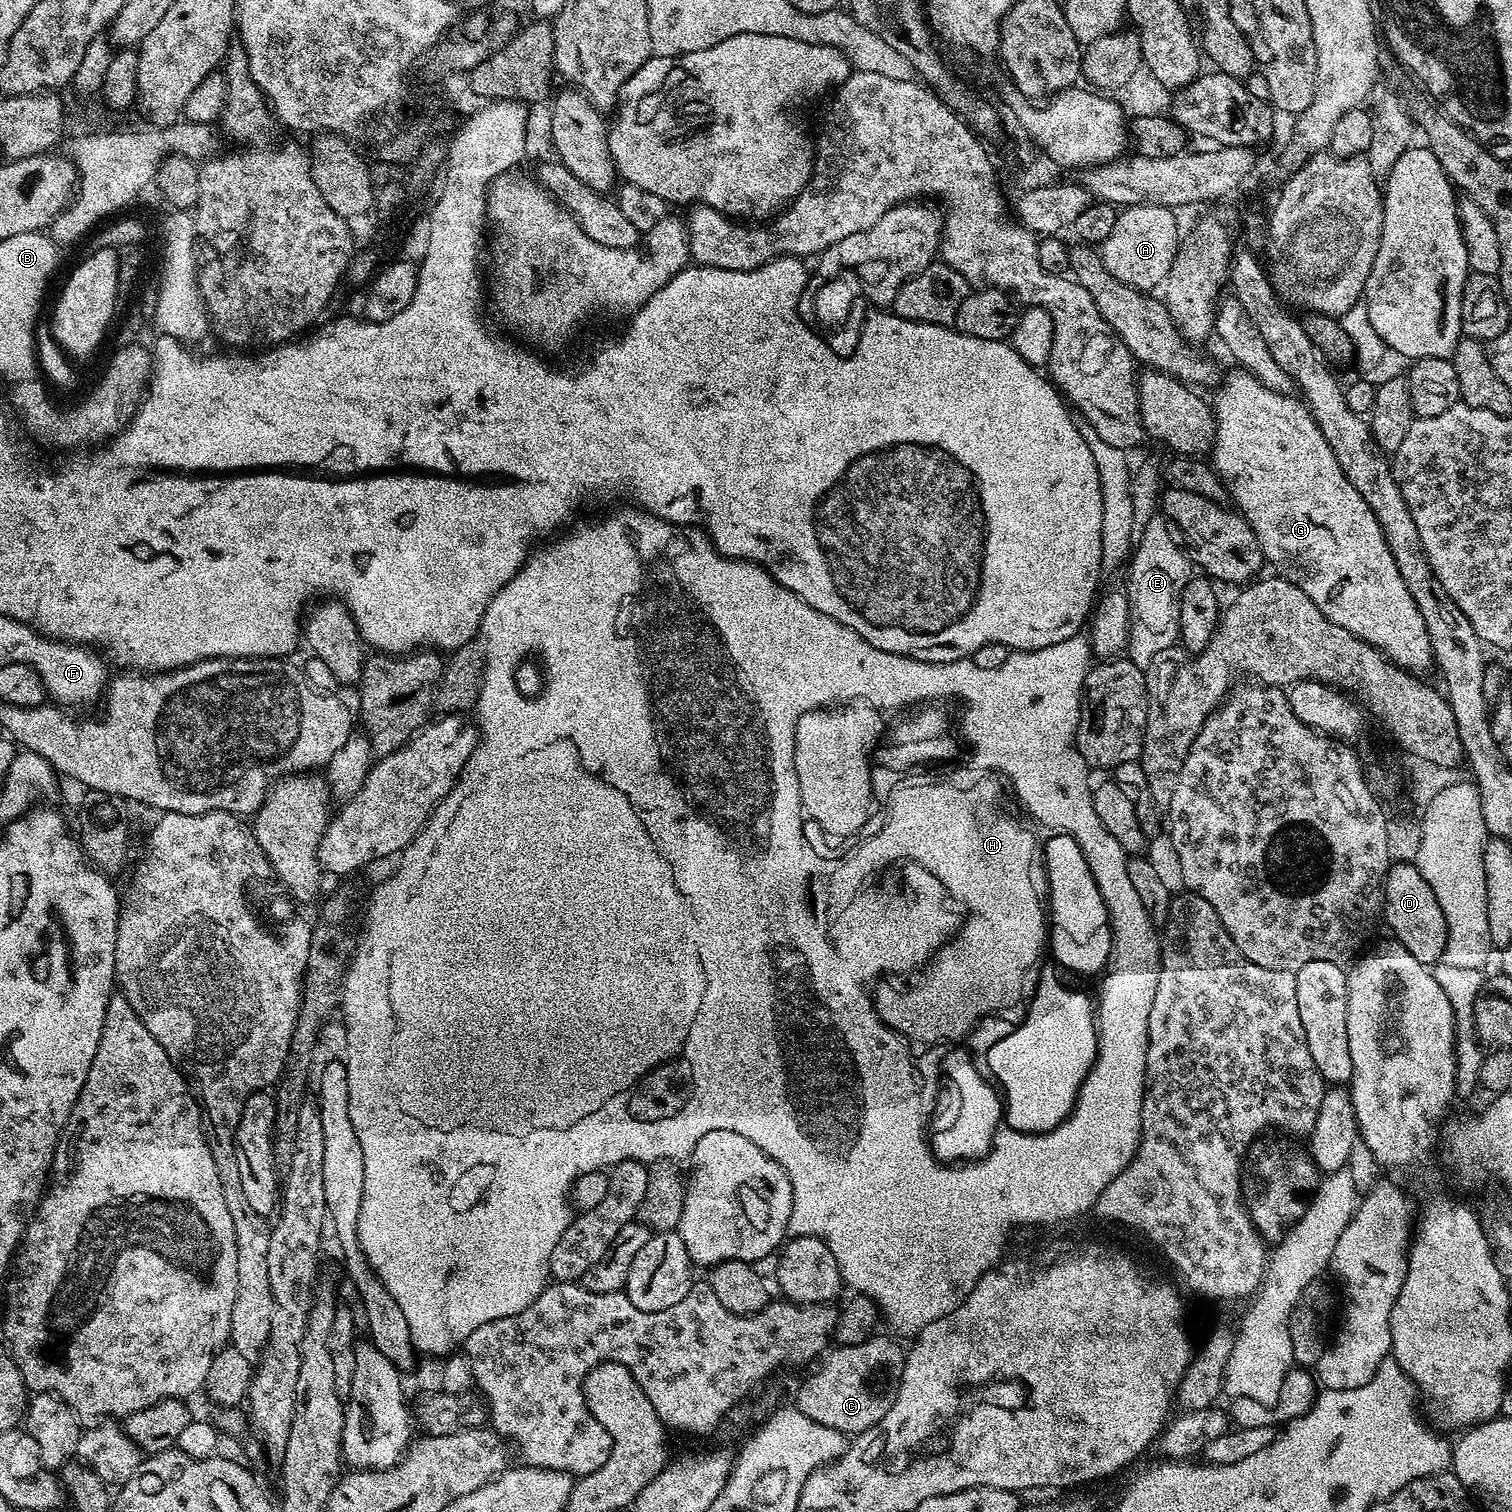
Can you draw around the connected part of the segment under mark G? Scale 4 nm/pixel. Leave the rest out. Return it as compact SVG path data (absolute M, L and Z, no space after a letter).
M1243 370L1235 371L1226 373L1224 381L1222 381L1222 376L1219 383L1215 385L1215 388L1217 387L1216 397L1211 397L1210 400L1212 417L1216 426L1210 463L1216 469L1216 473L1220 475L1220 480L1224 483L1225 488L1228 489L1231 503L1235 505L1241 516L1248 519L1248 524L1258 538L1265 561L1269 565L1273 564L1276 567L1273 569L1284 579L1289 580L1294 586L1298 586L1302 590L1302 594L1306 594L1306 598L1310 598L1310 602L1314 602L1314 606L1318 606L1318 610L1322 610L1322 614L1326 614L1326 618L1330 622L1350 630L1350 634L1354 634L1360 640L1365 640L1367 644L1372 644L1399 668L1406 668L1413 674L1423 673L1423 668L1431 669L1434 657L1430 646L1430 634L1426 630L1426 622L1422 622L1422 614L1418 614L1418 606L1414 602L1414 598L1410 598L1410 590L1406 590L1406 582L1402 582L1402 574L1398 574L1398 566L1394 563L1394 554L1390 554L1390 546L1386 546L1382 526L1378 526L1378 518L1374 518L1374 510L1370 510L1366 498L1362 498L1362 494L1358 494L1358 490L1354 490L1354 486L1350 486L1342 466L1338 466L1338 458L1334 458L1334 450L1330 450L1326 438L1322 438L1322 430L1318 430L1311 412L1308 411L1307 404L1301 402L1295 395L1268 389L1262 381L1257 380L1253 373Z

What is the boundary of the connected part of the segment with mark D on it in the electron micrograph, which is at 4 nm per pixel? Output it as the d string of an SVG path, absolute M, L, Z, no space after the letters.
M1393 863L1384 875L1384 906L1382 909L1383 923L1388 923L1391 935L1418 962L1433 966L1444 960L1446 950L1446 938L1448 927L1446 926L1446 914L1442 914L1442 906L1438 906L1438 898L1434 898L1434 890L1430 890L1430 882L1422 878L1415 863Z

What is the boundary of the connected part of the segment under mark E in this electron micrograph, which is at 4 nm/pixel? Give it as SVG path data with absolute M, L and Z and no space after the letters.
M1153 518L1146 526L1143 536L1135 541L1134 551L1130 556L1132 569L1128 572L1126 587L1132 629L1128 635L1126 656L1143 669L1148 668L1155 656L1162 654L1162 650L1173 647L1180 638L1180 599L1182 586L1186 586L1190 575L1190 560L1170 528L1168 533L1167 527L1169 525L1163 519Z

